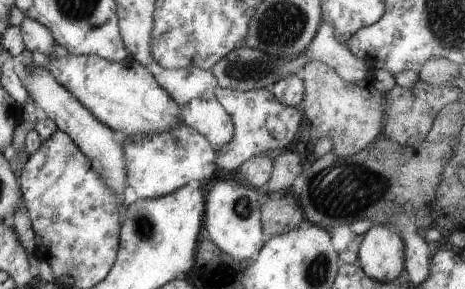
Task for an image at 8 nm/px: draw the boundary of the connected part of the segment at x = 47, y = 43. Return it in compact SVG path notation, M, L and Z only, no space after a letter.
M24 18L19 26L26 46L25 50L32 52L37 59L52 56L54 46L57 44L54 42L53 32L50 32L50 29L30 18Z

